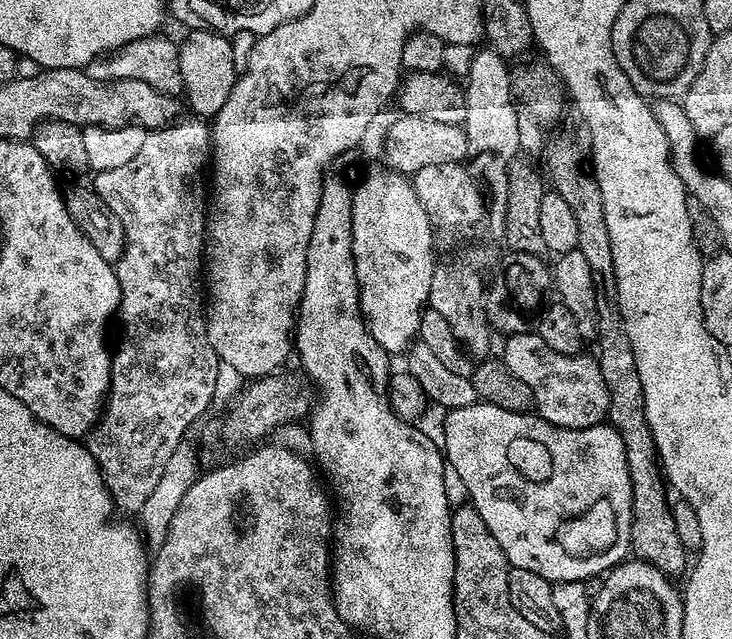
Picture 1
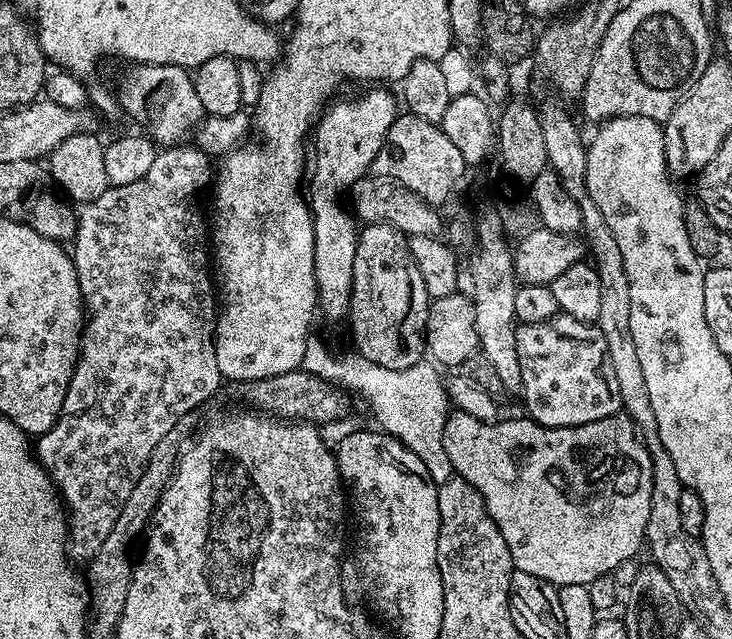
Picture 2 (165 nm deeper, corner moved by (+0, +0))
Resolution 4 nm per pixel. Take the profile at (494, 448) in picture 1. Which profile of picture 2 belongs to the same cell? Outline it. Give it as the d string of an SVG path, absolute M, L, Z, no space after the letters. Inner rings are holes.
M452 410L448 414L448 421L445 426L444 444L446 453L452 456L453 470L455 475L461 480L470 482L470 486L474 486L482 494L486 502L488 513L498 526L498 530L502 530L502 538L506 538L506 546L510 546L510 554L512 555L512 567L517 572L525 572L526 574L534 574L534 578L542 578L546 582L555 584L557 586L562 584L590 584L594 582L600 575L608 573L615 573L616 568L620 568L632 555L635 554L639 548L645 547L646 541L644 535L646 534L646 522L650 522L650 496L652 494L652 487L654 486L654 478L652 477L652 455L648 453L648 447L645 446L644 441L640 439L640 433L636 431L634 422L628 417L627 412L621 410L614 416L607 416L606 418L598 418L598 422L586 422L586 426L570 426L569 428L547 428L538 423L534 419L523 418L524 420L507 420L501 418L491 424L482 422L478 418L474 418L470 414L461 412L459 410Z

